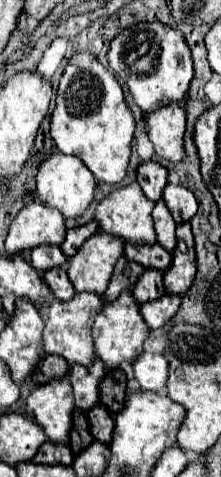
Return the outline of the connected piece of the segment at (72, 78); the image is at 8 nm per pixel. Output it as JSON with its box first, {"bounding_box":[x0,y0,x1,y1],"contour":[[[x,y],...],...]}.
{"bounding_box":[51,52,135,184],"contour":[[[89,52],[75,54],[69,60],[69,64],[67,64],[67,68],[59,80],[55,110],[51,114],[51,136],[57,144],[57,148],[63,154],[77,156],[93,172],[97,182],[119,184],[127,176],[133,134],[135,134],[135,120],[133,120],[131,110],[125,104],[121,84],[115,80],[115,76],[103,64],[97,62],[97,58],[93,54],[89,54]]]}

